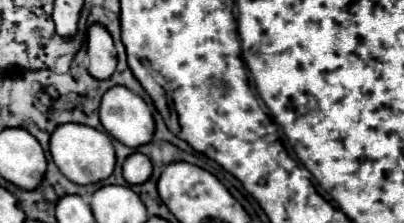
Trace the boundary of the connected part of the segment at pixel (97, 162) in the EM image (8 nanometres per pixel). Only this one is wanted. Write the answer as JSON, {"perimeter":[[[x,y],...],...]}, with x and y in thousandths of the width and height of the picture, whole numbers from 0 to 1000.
{"perimeter":[[[151,556],[151,574],[141,574],[141,592],[126,610],[121,682],[141,753],[151,753],[151,780],[186,825],[230,825],[260,807],[285,753],[285,673],[270,610],[205,556]]]}

